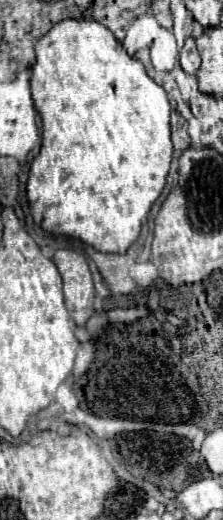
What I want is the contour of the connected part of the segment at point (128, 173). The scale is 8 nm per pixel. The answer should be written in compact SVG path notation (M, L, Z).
M88 19L60 21L36 43L36 65L32 67L30 89L32 89L36 111L42 117L42 149L40 149L40 155L34 157L30 165L30 177L28 177L28 203L30 203L34 223L40 225L48 233L80 239L102 253L126 253L130 245L140 237L142 221L146 219L148 211L160 197L166 185L166 175L170 171L174 145L170 141L170 103L168 103L166 91L148 77L144 65L138 59L126 53L122 43L112 35L108 27L100 25L98 21L88 21Z

